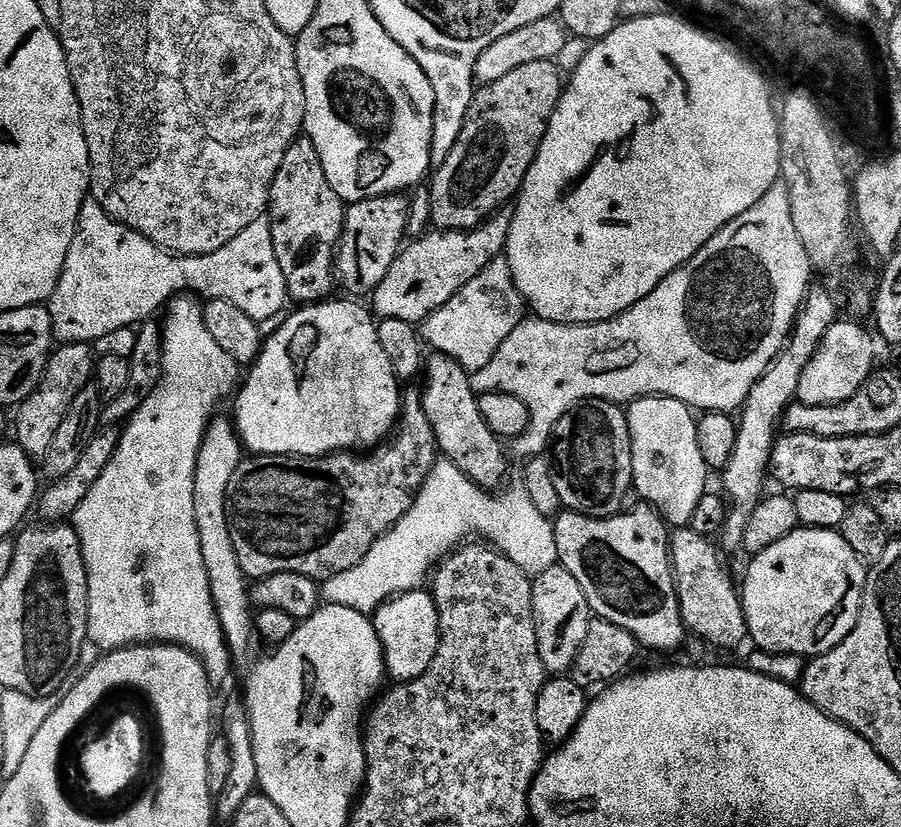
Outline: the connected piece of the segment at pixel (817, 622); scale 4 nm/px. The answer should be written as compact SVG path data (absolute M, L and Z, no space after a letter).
M798 527L790 534L786 534L786 538L782 538L782 542L774 542L774 546L769 546L766 550L762 550L756 556L751 557L750 563L752 565L749 566L744 580L742 576L742 599L744 601L746 622L748 623L748 635L751 643L756 643L753 645L759 651L781 652L782 654L794 654L795 656L803 656L805 658L815 658L826 654L830 650L834 650L834 646L842 643L850 634L850 630L854 630L854 626L858 622L860 607L862 606L864 587L868 581L868 568L864 561L858 558L858 554L854 554L854 550L850 550L849 544L846 543L846 538L842 538L839 531L830 528Z

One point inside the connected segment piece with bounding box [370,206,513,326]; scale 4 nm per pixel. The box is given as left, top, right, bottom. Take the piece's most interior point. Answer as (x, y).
(426, 274)

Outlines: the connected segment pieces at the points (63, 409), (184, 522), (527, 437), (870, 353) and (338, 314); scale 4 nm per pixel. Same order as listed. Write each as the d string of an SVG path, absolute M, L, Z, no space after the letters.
M61 344L48 357L48 365L39 386L27 396L14 412L14 440L21 450L33 461L42 462L46 454L50 454L50 446L54 446L54 438L58 426L66 418L70 406L74 406L74 398L87 384L93 383L96 371L97 353L91 344Z
M181 294L179 296L172 297L166 305L166 313L168 317L162 320L162 351L160 354L160 370L158 379L155 381L156 389L152 393L147 393L144 396L142 406L138 406L138 410L132 415L131 420L127 421L123 425L120 441L118 442L118 450L114 450L114 458L110 458L110 466L106 466L106 470L102 470L102 478L98 478L98 482L94 482L94 486L90 486L90 494L86 494L86 498L82 498L82 502L78 506L78 510L73 516L70 517L70 523L73 528L76 529L78 538L80 539L80 545L82 546L82 558L86 562L86 574L88 575L88 638L87 643L92 644L96 648L101 648L101 653L107 654L116 651L118 648L127 648L129 646L135 646L137 644L177 644L179 648L184 648L188 652L193 652L202 663L204 669L208 675L209 680L212 681L213 685L220 686L220 683L228 676L228 671L232 668L232 656L228 653L229 645L222 642L222 633L220 630L220 619L216 613L216 607L212 601L212 594L210 592L210 578L206 574L206 566L202 562L202 542L198 542L198 526L194 522L194 474L196 473L196 463L198 462L198 454L200 453L200 447L204 441L204 431L208 429L210 421L217 415L216 407L227 398L228 395L231 397L233 393L237 391L238 385L242 380L242 368L241 365L234 362L234 358L230 358L230 354L226 354L226 350L222 350L222 346L218 346L218 342L214 342L214 337L210 334L210 330L206 330L206 322L204 321L204 304L201 303L195 295L192 294Z
M777 182L758 202L754 202L754 206L750 206L750 210L746 210L746 214L734 218L734 222L730 222L722 231L714 234L714 238L710 238L710 242L706 242L706 246L702 246L702 250L698 250L698 254L694 254L690 262L674 270L674 274L670 274L654 291L646 294L642 302L630 306L630 310L597 324L555 324L539 318L521 320L518 326L514 326L510 338L506 338L506 342L498 346L498 354L494 354L494 358L490 358L490 362L482 366L482 370L471 373L472 389L477 394L509 392L522 398L522 402L526 402L530 410L530 426L514 441L514 448L521 458L545 455L552 443L556 423L585 400L610 400L613 404L624 406L631 401L639 400L641 396L669 396L701 413L735 413L743 409L746 398L750 390L754 390L758 378L762 378L762 374L772 365L774 358L784 349L784 344L792 334L792 327L800 316L800 310L804 307L804 300L813 287L812 275L814 275L812 263L802 246L802 238L798 238L798 230L794 230L794 218L790 210L790 190L783 182Z
M843 320L832 324L830 330L826 330L814 358L810 358L810 366L806 366L806 370L802 372L802 382L798 382L796 391L796 400L799 403L826 406L846 402L863 386L866 378L871 376L877 367L877 341L873 333L868 333L860 324Z
M329 298L318 304L297 307L295 309L297 312L269 340L267 337L263 341L259 358L247 369L239 385L238 395L235 397L237 400L234 423L236 431L240 433L241 445L249 453L258 456L315 456L319 458L349 450L372 450L383 444L397 427L402 403L402 381L394 374L394 366L390 366L390 358L386 358L386 353L382 351L382 342L378 342L377 321L365 305L365 309L360 305L363 303L352 298L336 299Z

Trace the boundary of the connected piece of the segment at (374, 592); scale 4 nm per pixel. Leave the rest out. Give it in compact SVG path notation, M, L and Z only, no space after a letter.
M437 459L426 482L422 482L422 490L418 490L414 498L414 506L410 506L395 526L370 546L370 554L366 554L354 570L323 581L323 603L374 614L393 596L423 589L440 561L473 538L497 548L514 562L514 566L522 566L528 576L535 578L550 570L558 563L553 521L547 520L535 508L523 486L507 488L496 491L483 488L462 474L454 462Z

